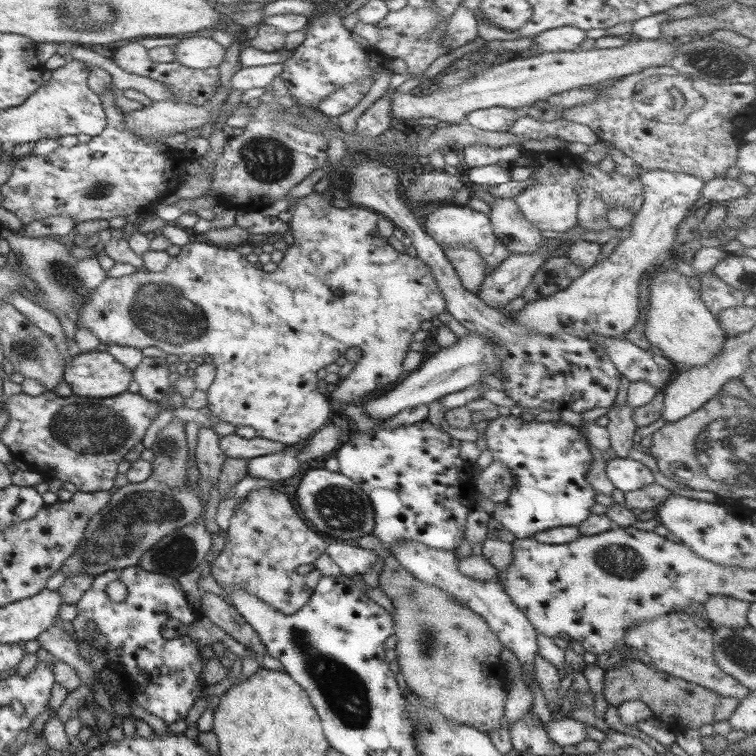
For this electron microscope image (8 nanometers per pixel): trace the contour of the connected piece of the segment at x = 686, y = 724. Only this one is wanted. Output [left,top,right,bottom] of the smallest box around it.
[602,659,739,730]

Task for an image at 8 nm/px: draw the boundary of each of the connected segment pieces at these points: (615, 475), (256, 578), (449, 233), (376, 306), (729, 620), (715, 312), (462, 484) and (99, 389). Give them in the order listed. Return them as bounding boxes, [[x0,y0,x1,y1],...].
[[604,457,654,493],[209,486,326,615],[423,205,509,272],[75,193,446,446],[703,594,749,628],[698,272,744,320],[332,419,478,552],[62,348,132,398]]

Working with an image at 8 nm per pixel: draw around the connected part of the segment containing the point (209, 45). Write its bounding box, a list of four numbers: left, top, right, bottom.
[173,34,225,69]

